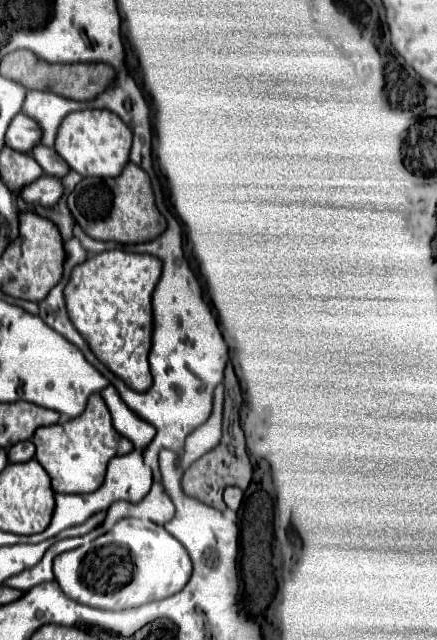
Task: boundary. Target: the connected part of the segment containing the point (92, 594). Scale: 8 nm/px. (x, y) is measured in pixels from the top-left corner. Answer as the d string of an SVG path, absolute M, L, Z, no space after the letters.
M123 518L111 532L63 552L53 560L61 590L75 602L101 610L127 610L177 594L191 578L193 564L185 546L151 520Z

